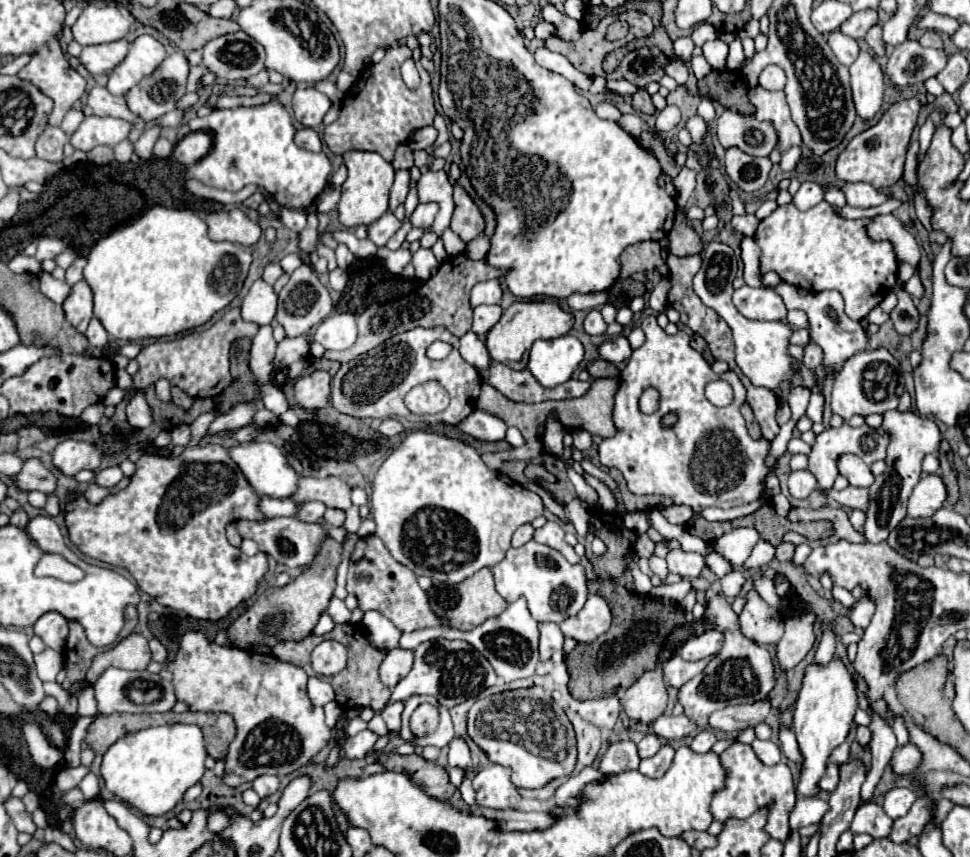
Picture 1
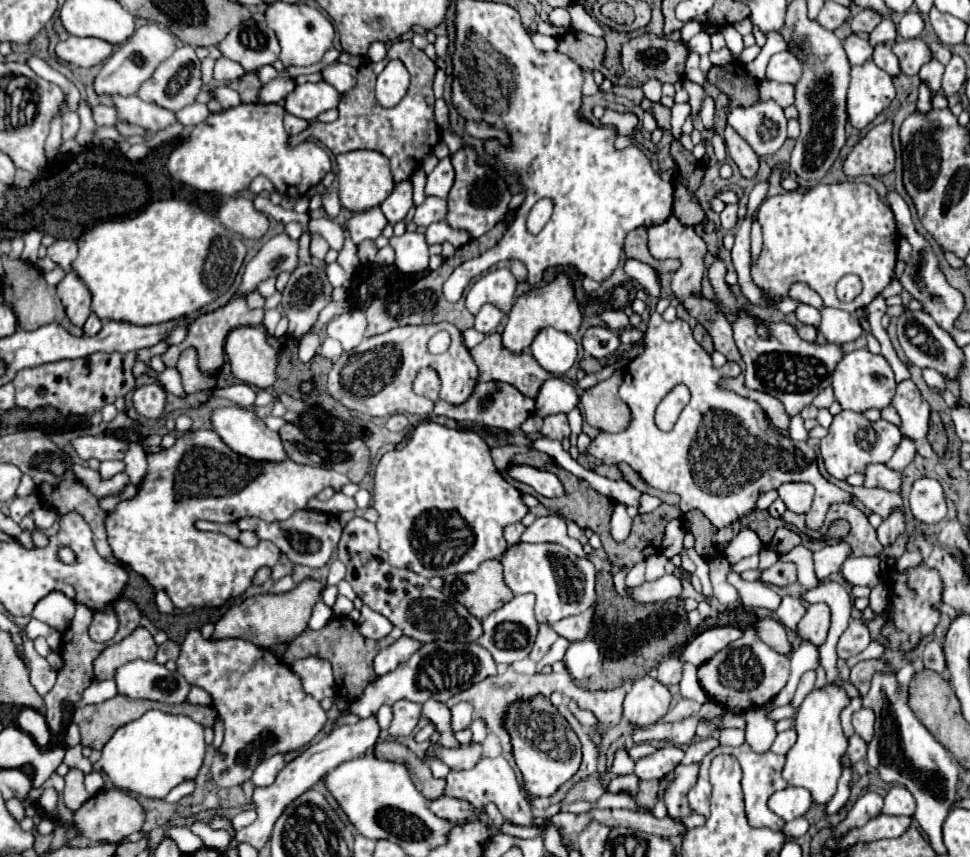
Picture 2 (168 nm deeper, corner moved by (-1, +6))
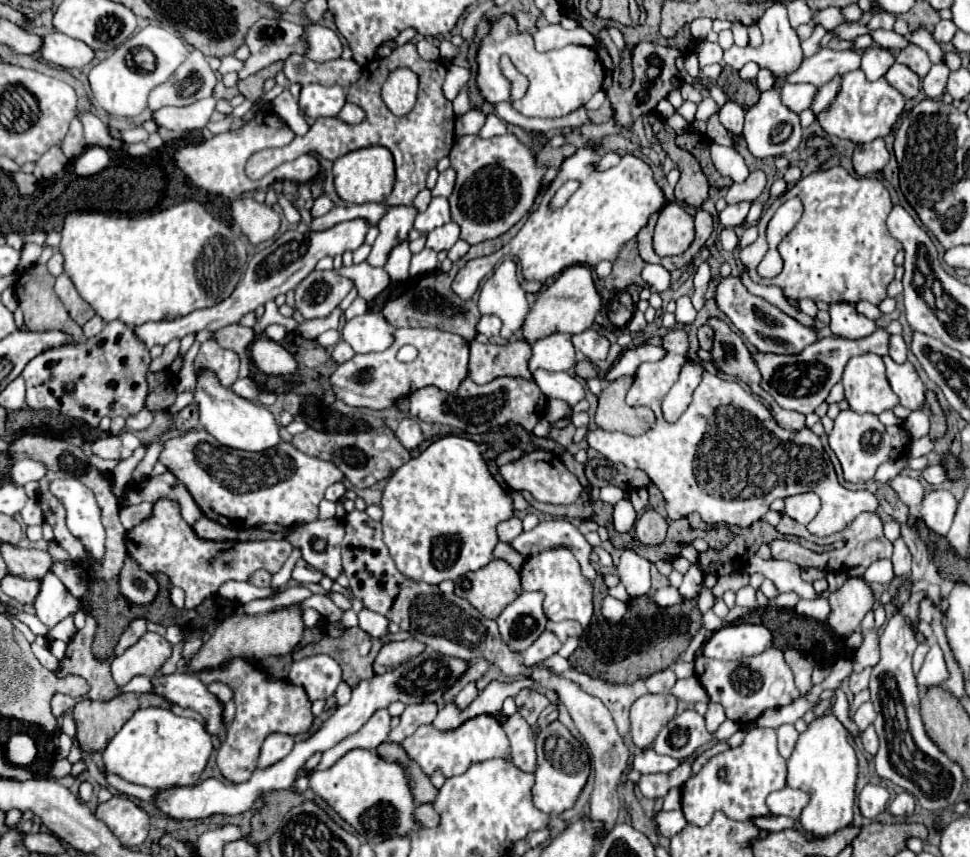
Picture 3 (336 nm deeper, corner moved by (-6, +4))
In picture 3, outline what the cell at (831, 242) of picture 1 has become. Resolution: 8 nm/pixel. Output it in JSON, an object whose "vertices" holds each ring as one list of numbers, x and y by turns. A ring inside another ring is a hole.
{"vertices":[[843,167,819,169,817,173,803,177,781,197,777,197,769,209,761,215,759,239,745,249,739,249,739,259,749,271,749,277,759,285,777,285,787,299,809,297,825,303,859,303,869,301,879,305,887,297,887,285,895,277,895,255,901,251,901,243,887,231,885,219,893,203,889,191,879,179,851,177],[791,197,799,197,803,203,803,215,799,223,779,243,783,257,783,271,775,279,761,279,757,265,767,253,765,229,771,215]]}

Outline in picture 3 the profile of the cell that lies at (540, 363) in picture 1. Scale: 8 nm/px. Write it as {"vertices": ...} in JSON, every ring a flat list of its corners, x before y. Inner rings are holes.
{"vertices":[[553,333,545,339,533,343,533,355,529,361,529,369,545,369,549,373,569,371,575,367,575,347,567,333]]}

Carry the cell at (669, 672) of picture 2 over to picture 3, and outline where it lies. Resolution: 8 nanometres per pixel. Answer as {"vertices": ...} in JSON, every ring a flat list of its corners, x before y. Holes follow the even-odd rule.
{"vertices":[[669,667,669,669,663,669,663,671,653,673,651,677,647,677,645,685,647,685,649,693,667,693,675,685,675,681,677,681,675,671]]}

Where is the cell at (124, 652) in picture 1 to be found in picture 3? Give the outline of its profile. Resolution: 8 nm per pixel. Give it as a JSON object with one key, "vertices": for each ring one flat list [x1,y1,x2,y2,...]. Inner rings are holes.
{"vertices":[[145,633,133,647,129,647,123,655,115,657,111,663,113,681,117,687,125,685,135,675,151,677,155,675,165,659,171,655,171,645,159,633]]}

